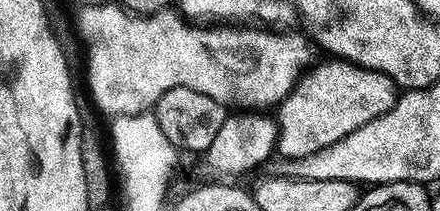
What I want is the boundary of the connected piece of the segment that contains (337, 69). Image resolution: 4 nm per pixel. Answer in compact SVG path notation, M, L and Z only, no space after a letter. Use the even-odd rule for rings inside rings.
M323 60L327 61L312 64L277 106L277 153L280 158L313 155L395 106L397 86L389 75L362 69L350 61Z

